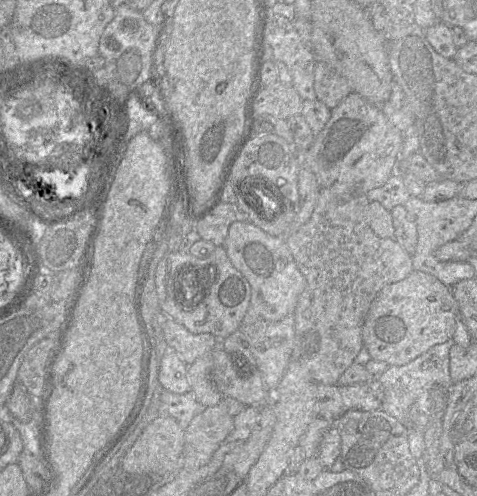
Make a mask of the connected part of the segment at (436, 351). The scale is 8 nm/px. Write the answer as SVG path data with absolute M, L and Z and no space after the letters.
M453 338L444 343L432 346L407 364L391 365L377 378L384 388L384 398L381 410L396 418L407 428L425 429L433 413L431 391L434 387L443 387L449 390L452 385L450 377L449 351L455 342Z

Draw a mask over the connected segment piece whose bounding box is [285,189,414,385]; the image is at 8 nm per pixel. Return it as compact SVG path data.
M320 189L317 205L310 220L285 236L298 269L307 285L295 309L295 337L291 360L302 363L317 383L338 384L340 376L355 362L364 347L362 327L372 301L387 284L405 279L414 269L410 255L395 239L378 237L369 226L366 195L337 197Z

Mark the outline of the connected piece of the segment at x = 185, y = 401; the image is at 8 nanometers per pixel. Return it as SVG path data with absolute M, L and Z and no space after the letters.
M162 390L158 417L173 417L185 431L193 417L203 412L206 408L197 401L192 390L184 394Z

